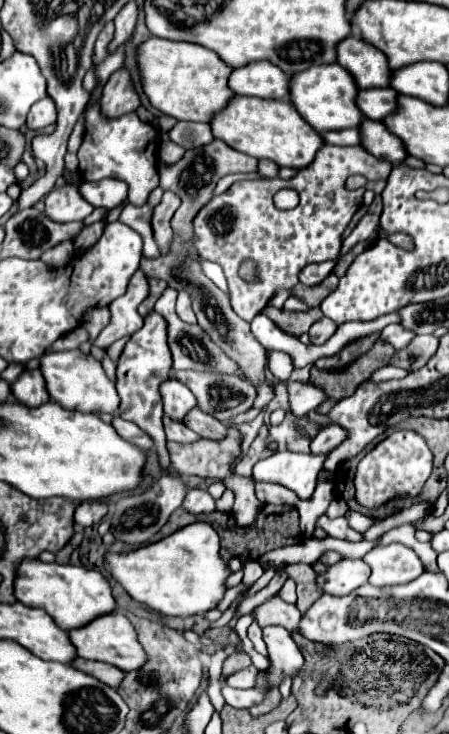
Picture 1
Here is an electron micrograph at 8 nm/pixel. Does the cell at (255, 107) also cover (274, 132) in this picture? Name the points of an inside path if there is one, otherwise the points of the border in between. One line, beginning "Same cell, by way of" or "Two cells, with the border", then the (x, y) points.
Same cell, by way of (270, 119)

